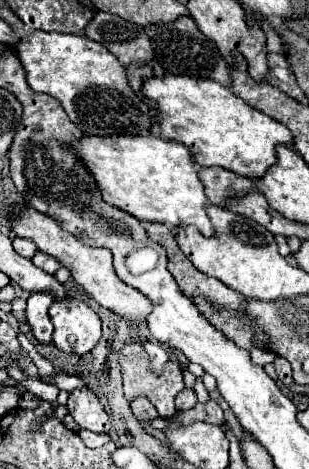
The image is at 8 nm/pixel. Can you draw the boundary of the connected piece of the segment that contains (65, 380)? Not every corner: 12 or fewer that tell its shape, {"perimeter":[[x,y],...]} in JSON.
{"perimeter":[[55,374],[51,378],[59,390],[83,388],[83,380],[79,376]]}

